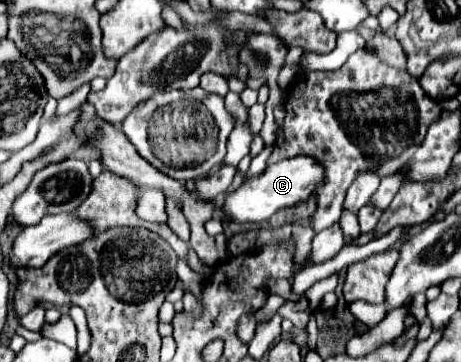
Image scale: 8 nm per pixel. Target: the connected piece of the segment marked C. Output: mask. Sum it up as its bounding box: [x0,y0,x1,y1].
[222,155,324,223]

